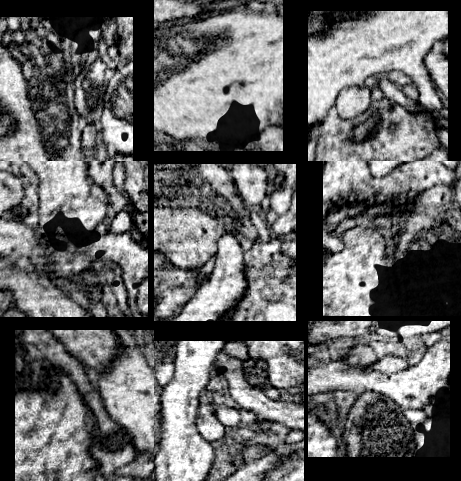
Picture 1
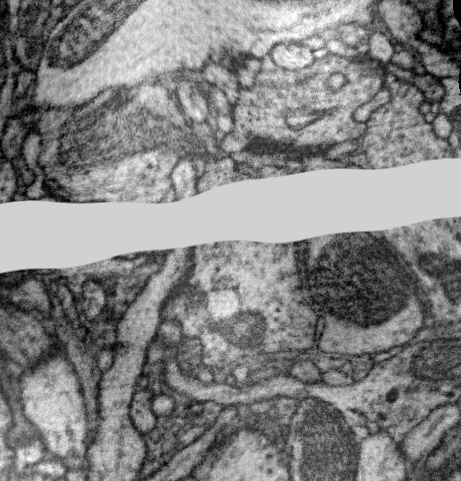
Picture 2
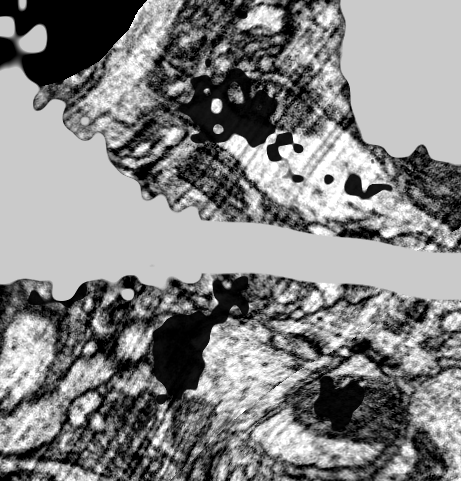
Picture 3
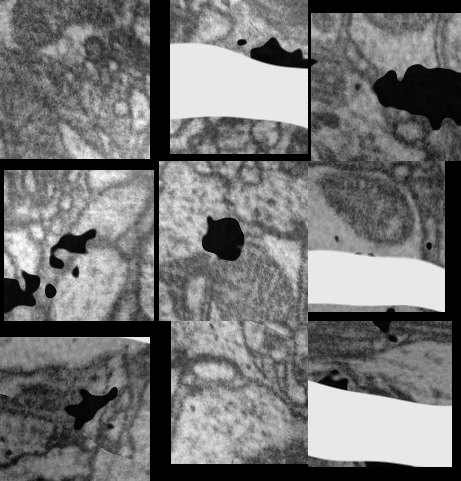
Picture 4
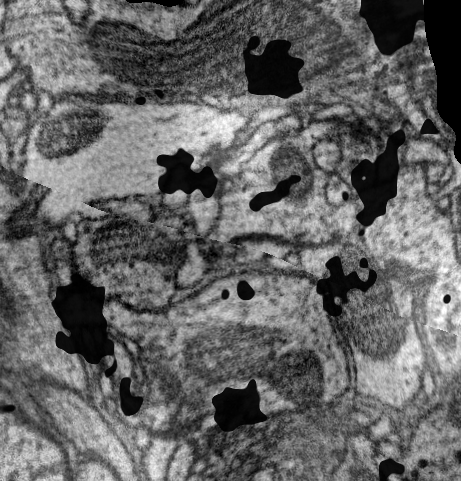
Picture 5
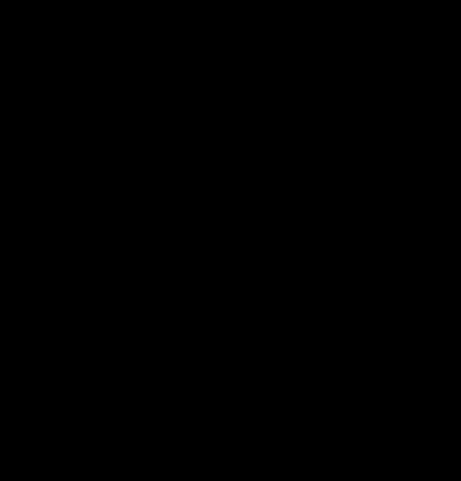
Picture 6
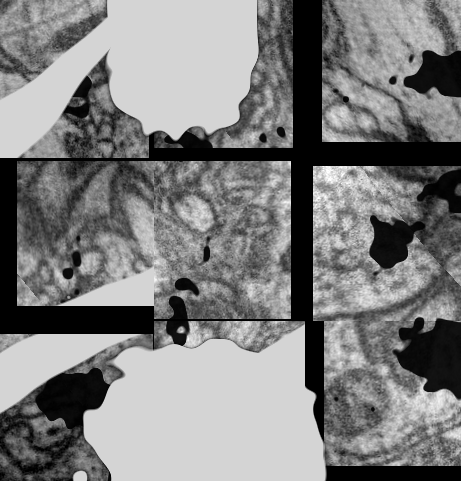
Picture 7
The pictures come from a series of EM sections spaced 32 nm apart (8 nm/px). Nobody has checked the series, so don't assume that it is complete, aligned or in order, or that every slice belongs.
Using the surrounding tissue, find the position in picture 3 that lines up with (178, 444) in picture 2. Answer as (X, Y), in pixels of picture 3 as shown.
(79, 460)

